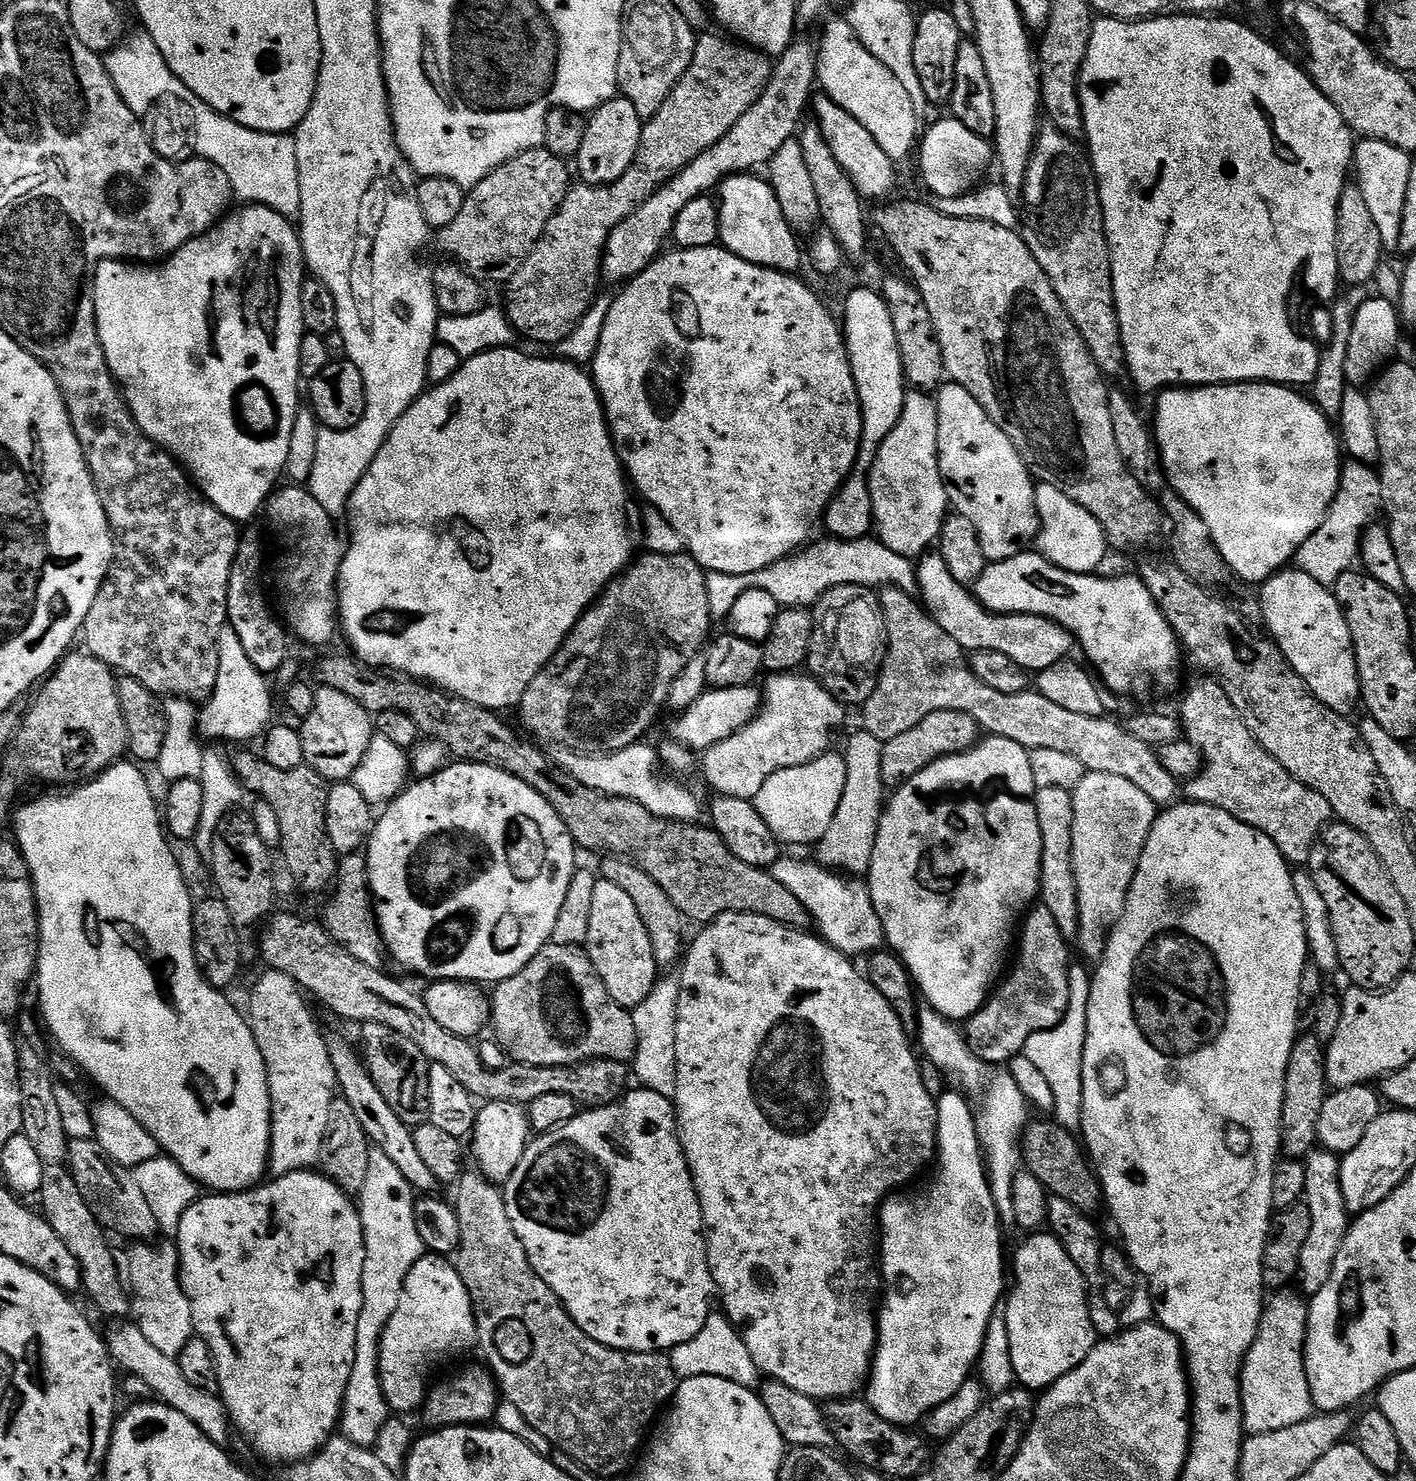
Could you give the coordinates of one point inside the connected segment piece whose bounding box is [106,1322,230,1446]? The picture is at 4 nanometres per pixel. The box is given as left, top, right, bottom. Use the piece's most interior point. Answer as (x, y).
(127, 1346)

